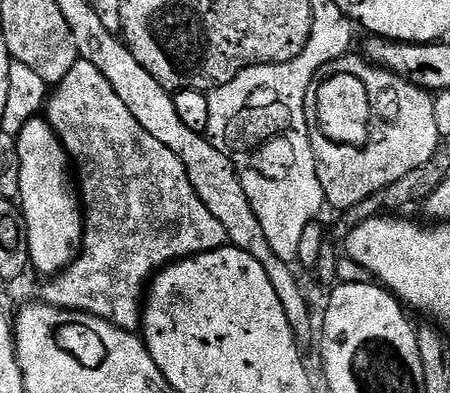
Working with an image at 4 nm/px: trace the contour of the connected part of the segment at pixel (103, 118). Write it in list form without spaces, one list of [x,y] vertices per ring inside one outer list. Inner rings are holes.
[[[79,58],[74,62],[74,66],[70,66],[70,72],[66,74],[66,78],[62,78],[59,84],[51,89],[46,101],[46,119],[58,134],[60,141],[64,143],[64,149],[67,150],[69,161],[74,165],[74,172],[78,177],[78,195],[82,201],[84,213],[84,240],[80,244],[80,251],[77,252],[76,259],[64,271],[56,273],[45,283],[48,285],[44,288],[43,303],[50,305],[51,308],[71,310],[73,313],[89,312],[90,315],[102,318],[122,330],[136,332],[142,324],[142,297],[145,295],[146,285],[155,277],[156,273],[178,260],[186,260],[200,252],[212,252],[216,248],[225,247],[228,244],[226,230],[222,230],[222,222],[218,222],[218,218],[214,218],[214,214],[210,214],[210,210],[206,210],[206,206],[202,206],[202,198],[198,198],[198,194],[194,194],[194,186],[190,186],[186,166],[182,166],[182,162],[178,162],[178,154],[166,150],[166,146],[162,146],[162,142],[158,142],[158,138],[154,138],[154,134],[146,134],[146,130],[142,130],[142,126],[138,126],[138,118],[134,118],[134,114],[130,114],[130,110],[126,110],[122,98],[118,98],[118,94],[114,94],[114,86],[110,86],[110,82],[106,82],[106,78],[98,70],[98,66],[90,66],[90,62]]]

